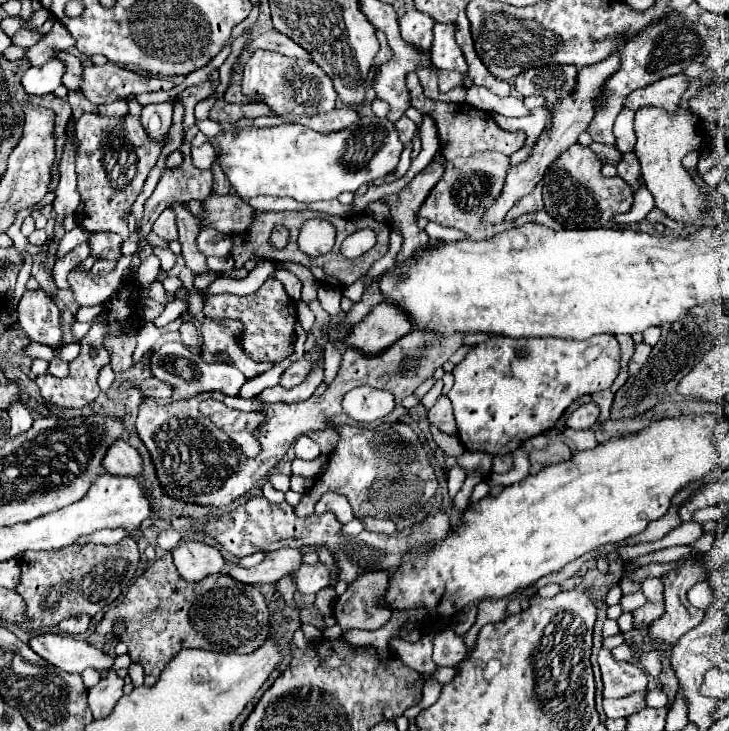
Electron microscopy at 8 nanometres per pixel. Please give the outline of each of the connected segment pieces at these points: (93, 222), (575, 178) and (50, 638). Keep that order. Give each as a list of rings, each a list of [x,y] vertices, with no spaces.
[[[83,114],[75,124],[75,134],[79,138],[77,190],[81,194],[81,210],[83,210],[83,216],[79,218],[79,226],[85,228],[87,232],[117,232],[125,240],[129,236],[127,214],[135,198],[141,194],[149,170],[155,166],[157,158],[161,156],[161,150],[169,140],[169,132],[167,136],[163,136],[163,140],[151,140],[137,116],[127,116],[119,120],[119,118],[103,118],[99,114]]]
[[[573,144],[547,170],[543,178],[545,212],[563,228],[611,228],[611,216],[629,212],[633,188],[619,176],[601,176],[603,162],[585,146]]]
[[[47,632],[31,638],[29,646],[49,664],[71,674],[81,674],[87,668],[93,668],[103,674],[111,672],[115,664],[115,658],[111,654],[105,654],[101,648],[95,648],[85,640],[77,640],[71,636]]]

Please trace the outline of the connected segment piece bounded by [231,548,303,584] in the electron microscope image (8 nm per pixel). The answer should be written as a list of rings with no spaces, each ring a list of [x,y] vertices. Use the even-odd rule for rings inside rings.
[[[273,550],[255,568],[237,568],[231,564],[231,576],[243,584],[275,584],[289,572],[297,572],[303,566],[301,550]]]

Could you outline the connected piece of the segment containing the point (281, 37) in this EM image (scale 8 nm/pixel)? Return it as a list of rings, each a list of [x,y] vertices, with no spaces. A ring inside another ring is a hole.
[[[274,28],[255,37],[255,40],[251,42],[251,48],[271,48],[271,50],[283,54],[283,56],[311,62],[311,56],[307,54],[307,50],[303,50],[291,38],[287,38],[285,34],[277,32]]]

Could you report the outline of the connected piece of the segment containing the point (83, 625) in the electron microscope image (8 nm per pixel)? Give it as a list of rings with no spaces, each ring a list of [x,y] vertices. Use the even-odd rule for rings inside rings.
[[[79,616],[79,618],[67,618],[63,620],[57,628],[59,632],[63,634],[71,634],[71,636],[79,636],[79,634],[85,634],[87,628],[89,628],[89,618],[87,616]]]

